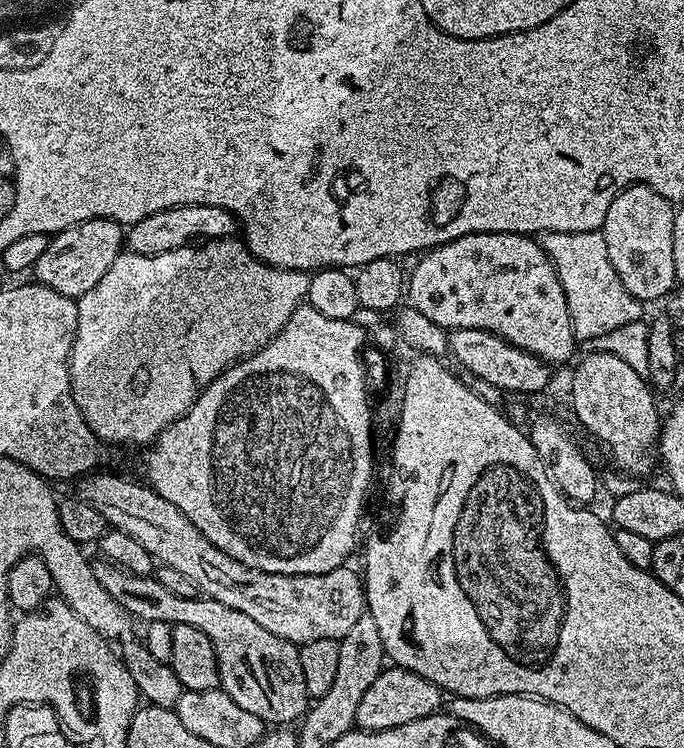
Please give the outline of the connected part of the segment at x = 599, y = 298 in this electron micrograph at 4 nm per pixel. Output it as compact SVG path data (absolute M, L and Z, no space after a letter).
M603 231L595 232L546 232L539 237L539 242L544 247L544 253L552 259L558 278L562 282L562 290L566 294L566 306L570 310L572 329L577 341L597 338L598 335L606 335L612 330L626 326L635 320L640 320L641 301L636 300L622 286L614 266L610 262L610 254L606 254L606 238Z

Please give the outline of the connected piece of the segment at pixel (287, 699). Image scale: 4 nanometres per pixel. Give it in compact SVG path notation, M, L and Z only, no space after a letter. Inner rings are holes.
M103 558L97 560L92 564L94 578L102 582L106 594L117 600L129 616L141 622L167 620L173 626L198 626L198 630L210 638L218 658L220 688L243 710L256 714L268 726L291 725L308 711L310 697L306 690L306 678L302 676L297 645L278 638L278 634L270 634L266 626L258 626L258 622L254 622L250 614L242 614L242 610L230 610L230 606L222 606L222 602L217 600L196 596L182 598L182 594L166 590L155 575L137 576L119 564Z

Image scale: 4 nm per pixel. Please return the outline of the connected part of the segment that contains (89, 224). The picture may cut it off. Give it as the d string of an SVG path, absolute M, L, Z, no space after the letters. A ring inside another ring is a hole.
M90 218L86 222L78 222L49 239L46 250L42 251L34 267L35 279L50 286L50 290L58 290L58 294L79 298L86 294L86 290L94 290L94 286L98 286L98 278L114 266L114 258L120 256L125 244L125 229L116 220Z

